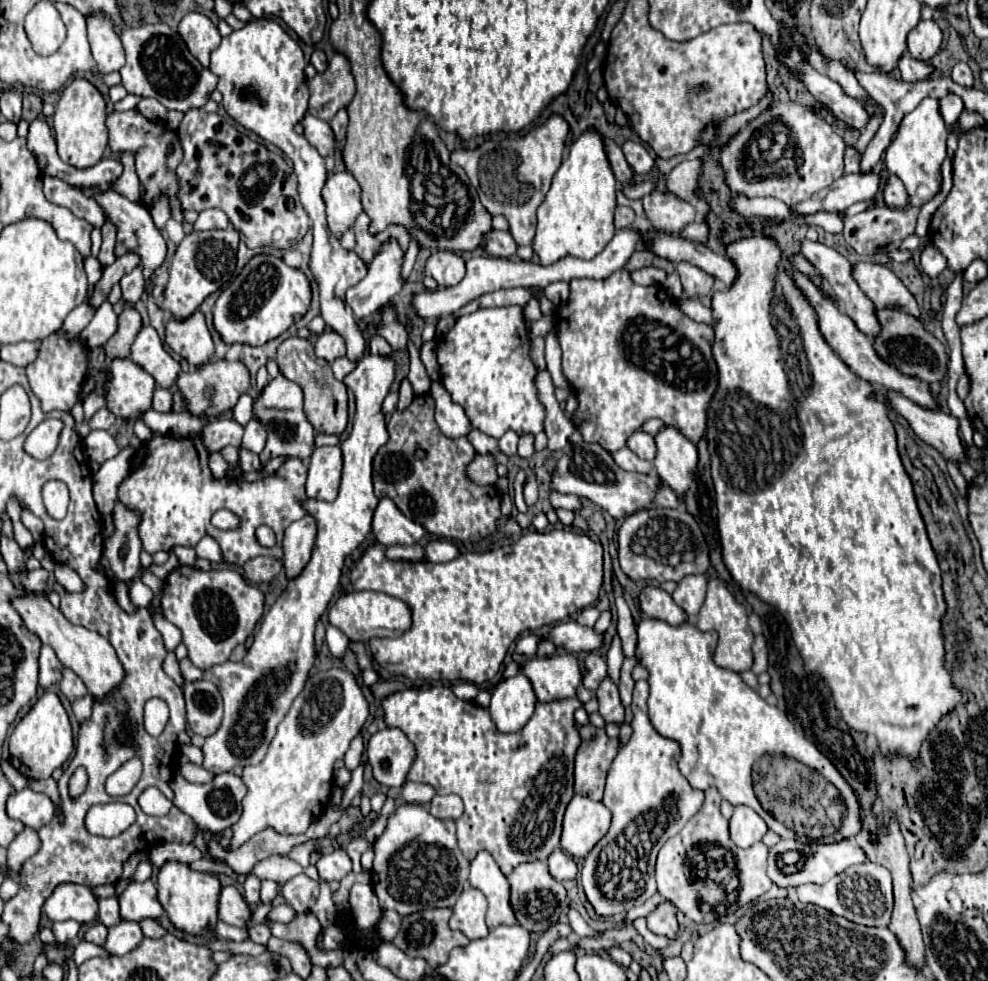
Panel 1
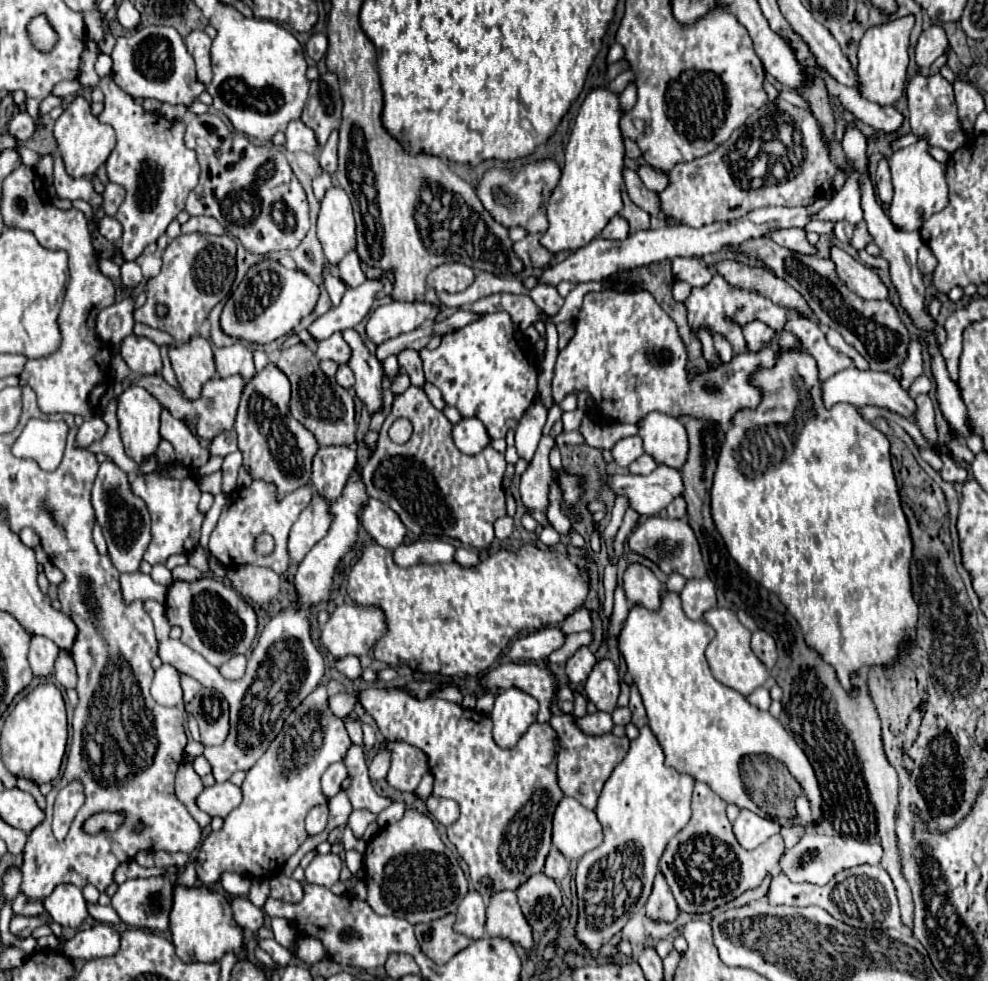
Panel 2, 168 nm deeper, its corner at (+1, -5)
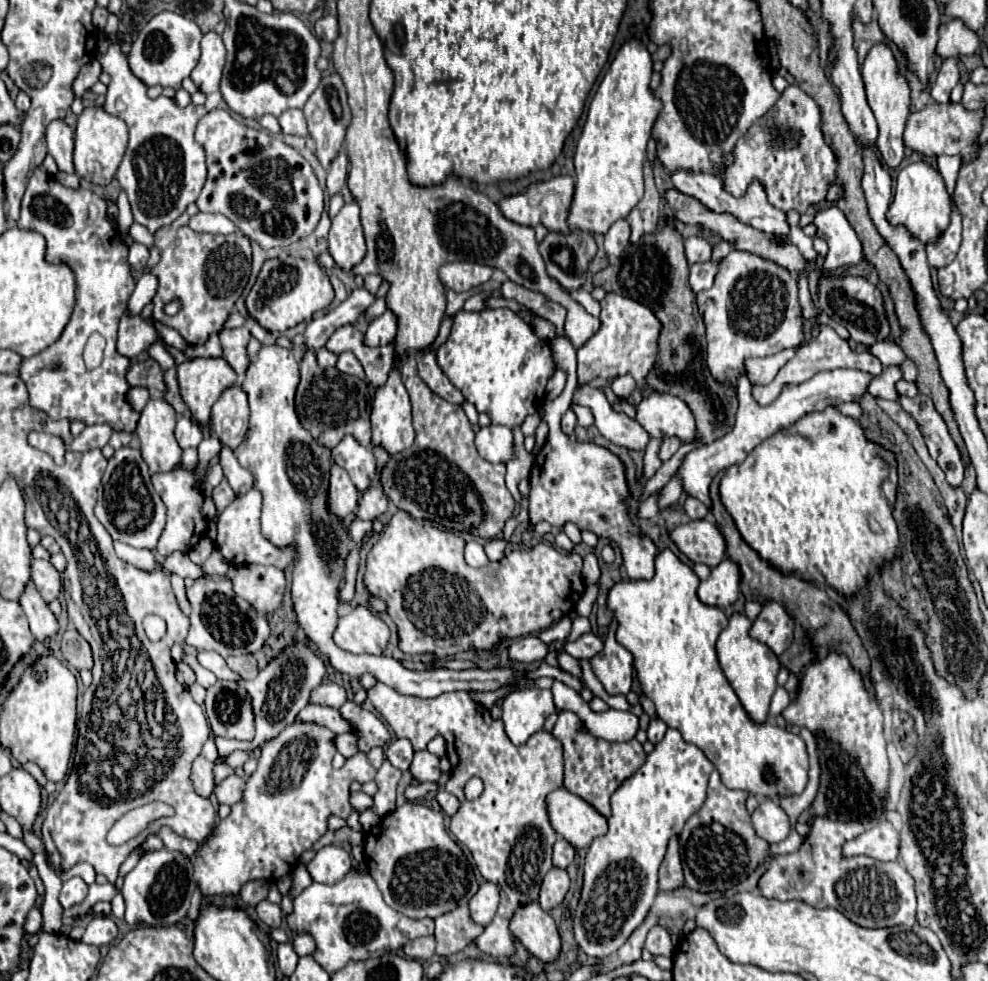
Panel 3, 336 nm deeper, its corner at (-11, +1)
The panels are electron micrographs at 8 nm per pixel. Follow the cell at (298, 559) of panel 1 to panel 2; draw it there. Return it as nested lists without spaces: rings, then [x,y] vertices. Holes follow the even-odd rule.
[[[314,488],[312,494],[314,498],[310,500],[310,506],[302,510],[300,518],[290,530],[288,552],[294,564],[300,564],[302,558],[314,548],[314,544],[318,544],[326,536],[330,522],[334,520],[330,518],[330,502],[326,502],[326,498],[322,498]]]

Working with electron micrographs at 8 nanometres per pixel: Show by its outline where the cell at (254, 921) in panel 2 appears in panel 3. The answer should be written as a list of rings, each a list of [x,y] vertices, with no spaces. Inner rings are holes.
[[[262,900],[262,902],[256,904],[256,914],[270,928],[278,928],[282,924],[282,910],[280,910],[280,906],[272,904],[268,900]]]

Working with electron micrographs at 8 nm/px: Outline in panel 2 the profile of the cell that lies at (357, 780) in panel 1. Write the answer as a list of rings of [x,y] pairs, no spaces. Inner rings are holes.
[[[254,880],[248,898],[250,898],[250,902],[252,902],[254,906],[262,908],[264,902],[266,902],[266,898],[268,898],[268,894],[270,894],[270,886],[268,886],[268,882],[266,882],[266,880]]]

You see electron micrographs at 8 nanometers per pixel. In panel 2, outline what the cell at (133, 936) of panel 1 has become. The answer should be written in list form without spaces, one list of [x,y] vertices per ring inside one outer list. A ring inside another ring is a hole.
[[[96,924],[88,930],[78,930],[74,938],[66,940],[62,952],[68,958],[102,958],[112,956],[120,948],[120,934],[110,924]]]

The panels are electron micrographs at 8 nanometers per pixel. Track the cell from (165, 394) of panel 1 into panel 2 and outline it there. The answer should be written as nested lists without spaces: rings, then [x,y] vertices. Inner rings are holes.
[[[162,410],[162,426],[160,434],[174,446],[176,458],[186,466],[204,466],[210,458],[208,448],[200,446],[200,440],[190,432],[190,428],[174,418],[168,410]]]

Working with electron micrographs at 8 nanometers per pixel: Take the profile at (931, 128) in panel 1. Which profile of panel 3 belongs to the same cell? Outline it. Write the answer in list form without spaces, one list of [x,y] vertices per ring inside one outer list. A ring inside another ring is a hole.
[[[920,160],[900,170],[896,180],[896,196],[888,210],[890,224],[904,224],[912,236],[928,244],[936,240],[938,234],[950,224],[950,214],[950,196],[946,192],[946,184],[938,168],[934,168],[930,162]]]

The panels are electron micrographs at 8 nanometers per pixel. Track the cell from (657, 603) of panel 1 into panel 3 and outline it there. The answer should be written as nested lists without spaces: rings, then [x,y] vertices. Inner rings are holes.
[[[554,336],[550,340],[550,348],[556,366],[568,374],[568,382],[562,396],[544,404],[544,420],[550,426],[550,434],[542,450],[536,454],[530,472],[530,522],[536,524],[546,520],[556,528],[562,528],[564,522],[574,522],[580,530],[592,530],[596,536],[614,540],[622,550],[622,566],[626,568],[628,578],[634,582],[652,580],[658,550],[652,540],[640,534],[626,514],[624,496],[628,494],[628,486],[622,462],[610,450],[592,442],[574,442],[560,430],[562,412],[566,412],[572,404],[576,390],[576,348],[566,336]]]

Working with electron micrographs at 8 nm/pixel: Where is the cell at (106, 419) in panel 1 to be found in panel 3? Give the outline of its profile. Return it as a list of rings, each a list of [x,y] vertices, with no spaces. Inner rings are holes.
[[[96,424],[96,426],[86,426],[80,436],[74,438],[74,442],[70,444],[70,450],[76,452],[86,452],[92,448],[104,448],[110,440],[112,434],[112,426],[110,424]]]

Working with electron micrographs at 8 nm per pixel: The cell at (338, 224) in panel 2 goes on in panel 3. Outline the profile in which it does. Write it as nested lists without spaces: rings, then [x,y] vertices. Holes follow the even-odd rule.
[[[356,200],[346,202],[342,210],[332,218],[328,252],[342,270],[350,270],[366,256],[366,244],[360,224],[360,206]]]

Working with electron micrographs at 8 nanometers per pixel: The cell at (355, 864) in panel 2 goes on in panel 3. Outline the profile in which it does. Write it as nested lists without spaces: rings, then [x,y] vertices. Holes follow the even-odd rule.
[[[354,792],[350,800],[352,800],[352,806],[354,806],[358,812],[364,812],[364,810],[374,808],[374,800],[372,800],[368,794],[364,794],[364,792]]]

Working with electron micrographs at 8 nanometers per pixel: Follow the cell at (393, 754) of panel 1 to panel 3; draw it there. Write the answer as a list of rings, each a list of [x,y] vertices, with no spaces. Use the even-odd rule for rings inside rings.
[[[428,750],[414,752],[414,760],[410,764],[410,774],[418,782],[436,782],[440,778],[440,768],[438,768],[438,756],[430,754]]]

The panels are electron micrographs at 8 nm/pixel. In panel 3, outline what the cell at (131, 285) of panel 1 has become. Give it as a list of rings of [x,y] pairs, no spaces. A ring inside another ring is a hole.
[[[134,242],[134,244],[130,246],[130,256],[128,256],[130,268],[132,268],[134,272],[144,272],[146,260],[148,260],[148,248],[146,248],[144,244]]]

